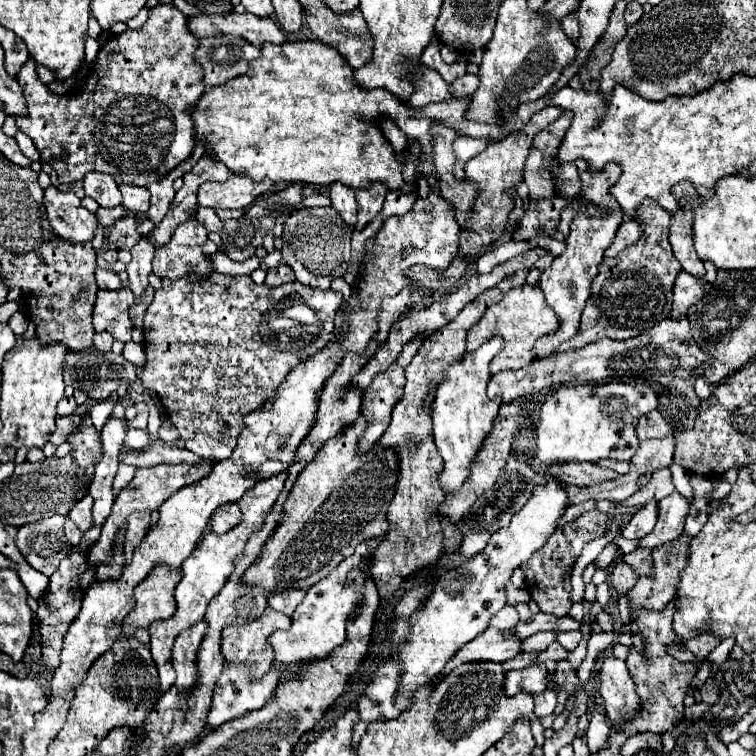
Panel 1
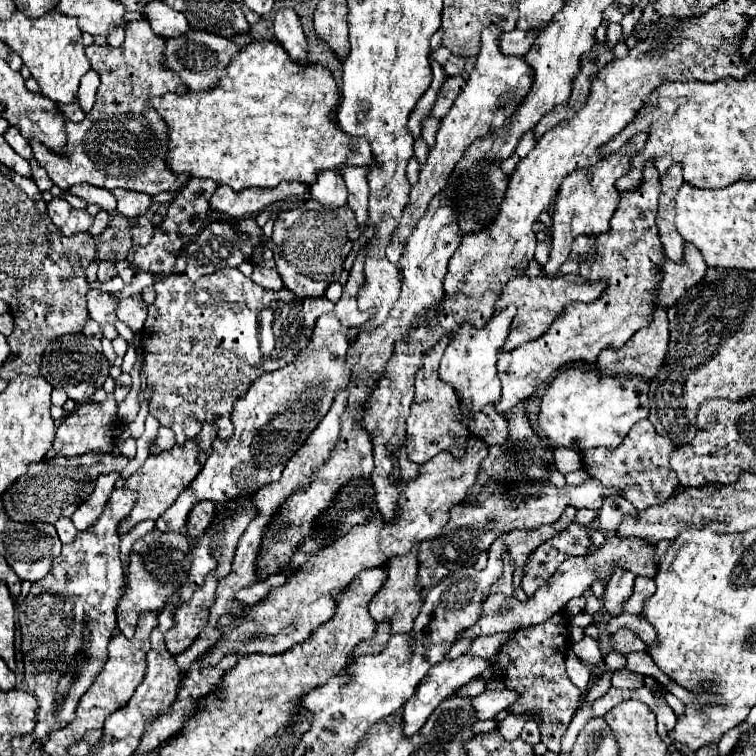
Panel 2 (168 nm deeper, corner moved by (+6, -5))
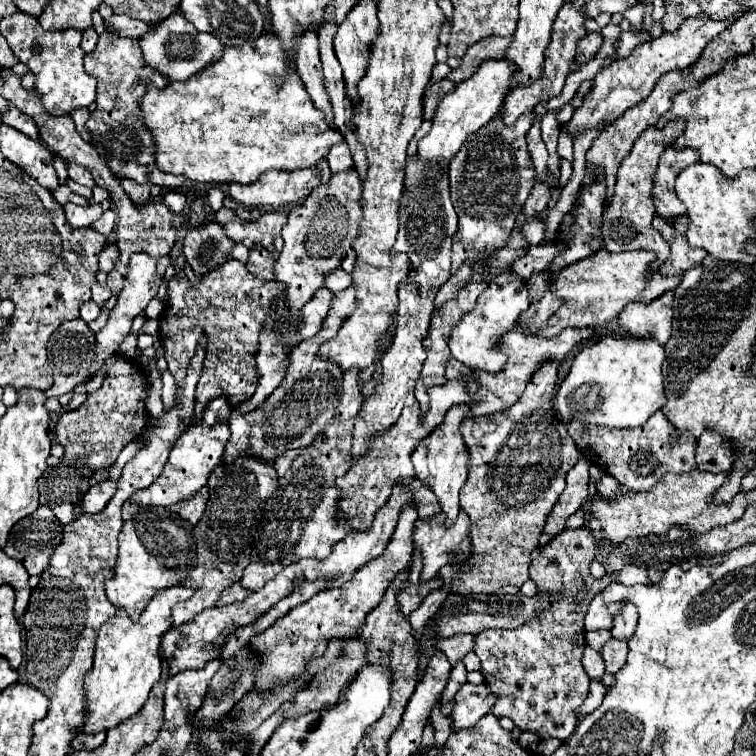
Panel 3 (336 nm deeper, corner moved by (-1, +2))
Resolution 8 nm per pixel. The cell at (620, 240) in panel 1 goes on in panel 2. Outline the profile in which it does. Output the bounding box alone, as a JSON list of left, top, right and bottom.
[559,235,595,275]

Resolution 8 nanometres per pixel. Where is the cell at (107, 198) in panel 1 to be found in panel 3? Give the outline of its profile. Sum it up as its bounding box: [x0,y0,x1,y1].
[68,164,96,188]

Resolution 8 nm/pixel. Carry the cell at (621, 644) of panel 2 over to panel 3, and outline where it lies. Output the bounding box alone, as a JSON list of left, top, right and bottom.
[600,638,628,672]

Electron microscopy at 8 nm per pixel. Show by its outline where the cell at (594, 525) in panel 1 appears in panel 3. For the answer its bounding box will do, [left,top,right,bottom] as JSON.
[474,528,613,740]

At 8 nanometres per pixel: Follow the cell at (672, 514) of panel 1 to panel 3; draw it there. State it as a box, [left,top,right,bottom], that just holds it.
[612,600,638,640]

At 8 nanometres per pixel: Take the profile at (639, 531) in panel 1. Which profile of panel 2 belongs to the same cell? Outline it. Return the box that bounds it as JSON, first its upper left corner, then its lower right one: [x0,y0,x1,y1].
[457,535,657,639]

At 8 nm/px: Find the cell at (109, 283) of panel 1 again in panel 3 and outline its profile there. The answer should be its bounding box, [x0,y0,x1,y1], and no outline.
[100,244,118,274]

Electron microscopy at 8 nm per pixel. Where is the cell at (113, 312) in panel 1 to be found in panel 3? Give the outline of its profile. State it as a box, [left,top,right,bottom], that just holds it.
[92,284,112,306]

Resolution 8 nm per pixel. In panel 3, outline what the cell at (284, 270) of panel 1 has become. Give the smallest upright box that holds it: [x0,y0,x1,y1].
[246,248,276,280]

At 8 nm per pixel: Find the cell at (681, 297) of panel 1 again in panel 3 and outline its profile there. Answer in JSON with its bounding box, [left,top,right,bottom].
[652,216,706,276]

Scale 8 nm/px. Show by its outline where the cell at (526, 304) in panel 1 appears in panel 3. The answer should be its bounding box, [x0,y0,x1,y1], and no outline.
[524,250,680,336]

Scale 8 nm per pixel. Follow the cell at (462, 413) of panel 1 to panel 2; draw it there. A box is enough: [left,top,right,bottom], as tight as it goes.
[439,305,515,411]

